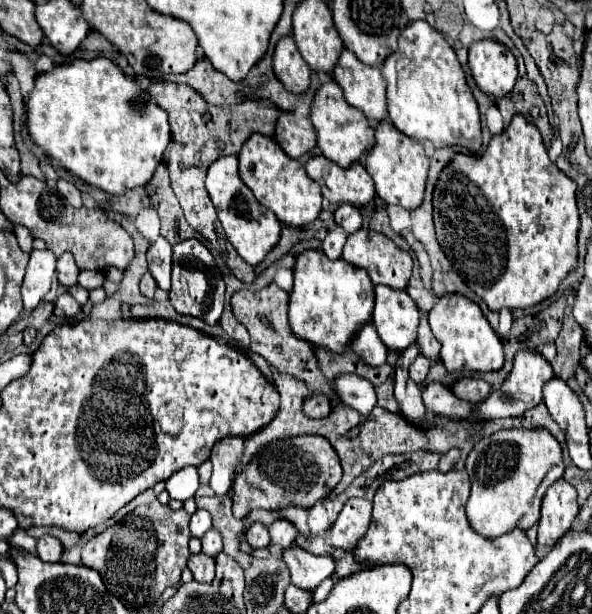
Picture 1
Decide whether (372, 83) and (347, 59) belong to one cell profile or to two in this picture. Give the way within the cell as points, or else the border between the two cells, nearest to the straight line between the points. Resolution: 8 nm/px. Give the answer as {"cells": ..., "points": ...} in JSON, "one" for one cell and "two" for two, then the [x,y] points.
{"cells":"one","points":[[358,73]]}

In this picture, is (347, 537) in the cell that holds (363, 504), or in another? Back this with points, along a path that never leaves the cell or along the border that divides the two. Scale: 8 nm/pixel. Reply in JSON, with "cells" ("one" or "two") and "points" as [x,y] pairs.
{"cells":"one","points":[[361,521],[354,530]]}

